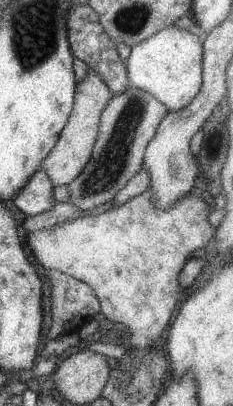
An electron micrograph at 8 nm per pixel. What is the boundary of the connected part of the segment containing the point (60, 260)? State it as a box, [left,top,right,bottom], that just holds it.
[26,193,213,352]

